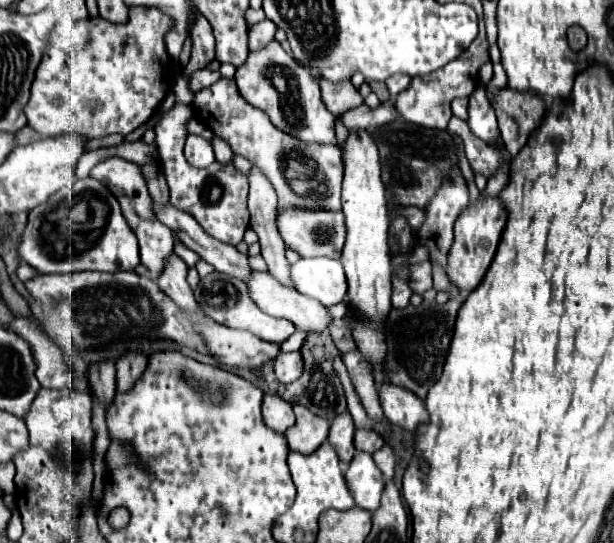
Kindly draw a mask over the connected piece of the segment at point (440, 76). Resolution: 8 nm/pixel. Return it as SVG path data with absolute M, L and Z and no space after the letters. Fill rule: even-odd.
M480 23L480 33L474 39L474 43L454 61L450 61L446 67L440 67L438 71L430 73L430 75L422 75L422 77L414 77L410 87L406 91L402 91L396 97L396 111L402 119L410 121L410 123L418 123L420 127L430 127L430 129L446 129L448 121L452 117L450 111L450 103L454 97L468 97L476 83L478 83L478 71L480 67L490 61L488 57L488 41L486 41L486 33L484 27Z

